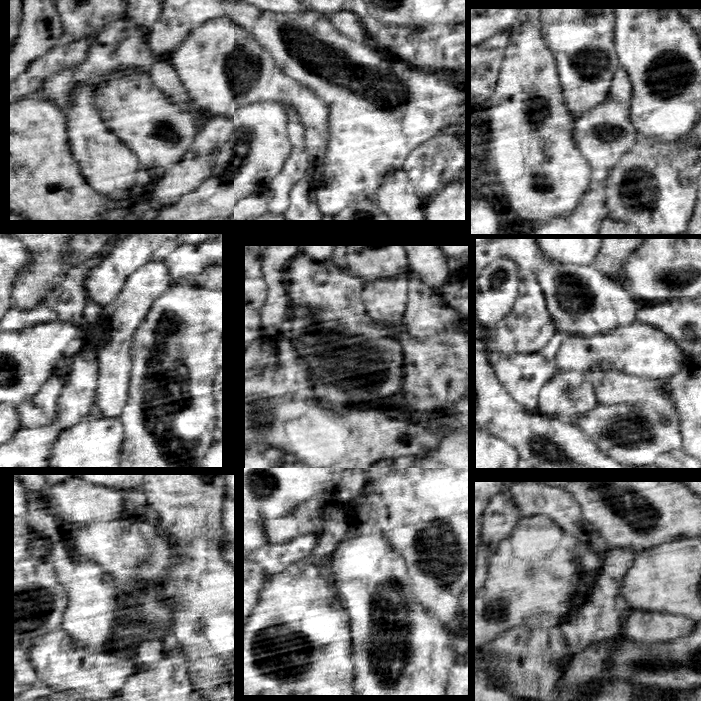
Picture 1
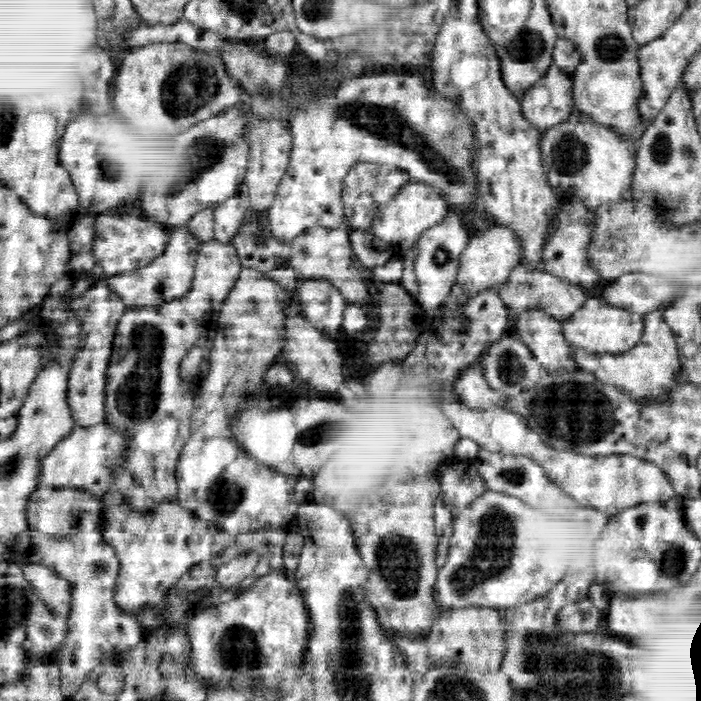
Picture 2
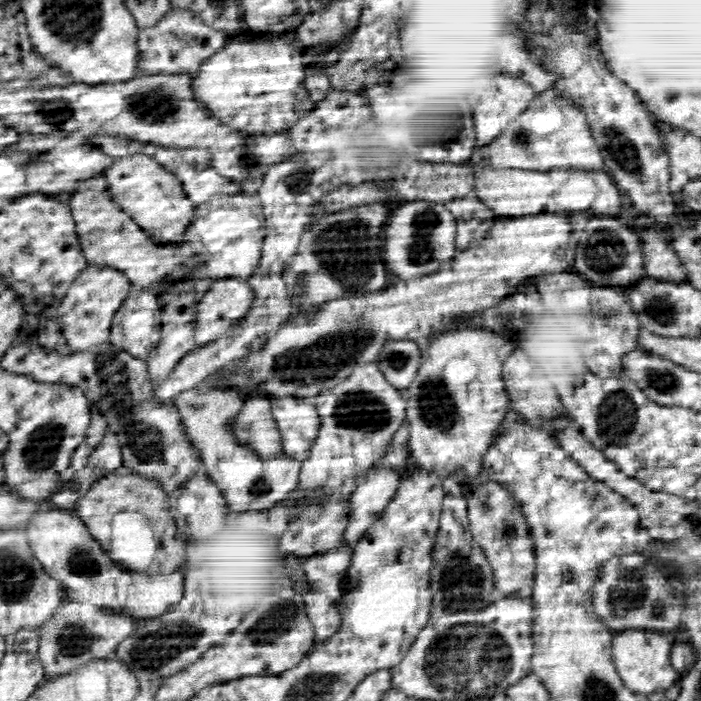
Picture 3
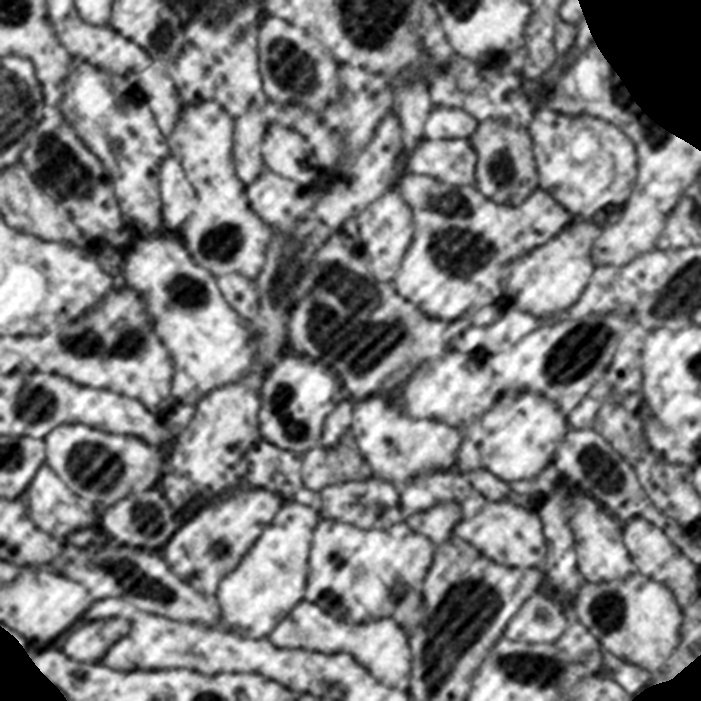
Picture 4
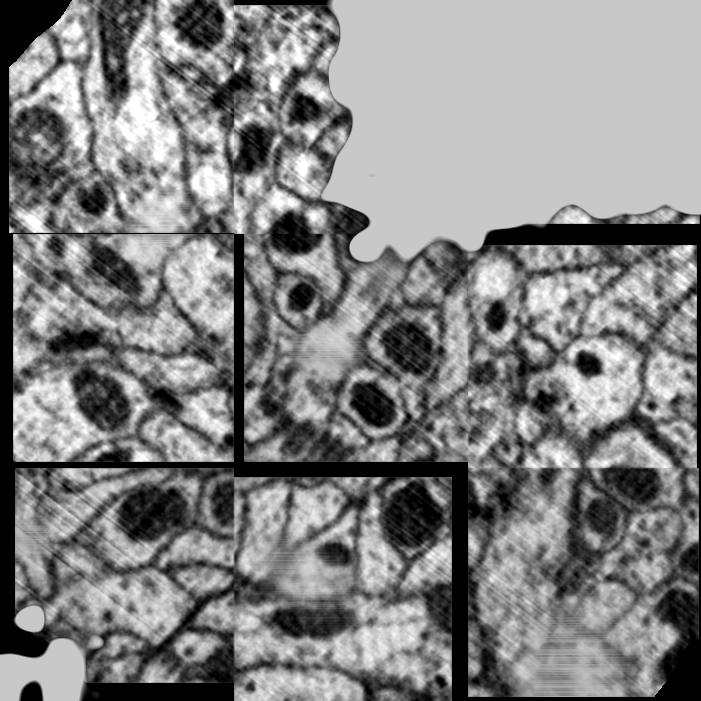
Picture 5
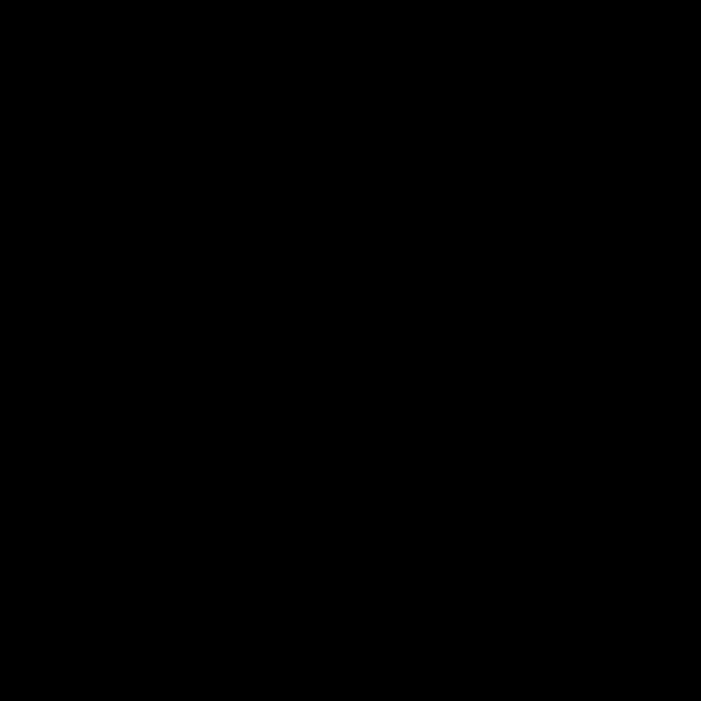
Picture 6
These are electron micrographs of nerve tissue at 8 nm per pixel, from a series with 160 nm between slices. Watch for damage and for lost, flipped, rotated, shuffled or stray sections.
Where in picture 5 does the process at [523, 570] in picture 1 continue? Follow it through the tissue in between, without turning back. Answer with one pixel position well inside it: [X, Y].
[51, 420]

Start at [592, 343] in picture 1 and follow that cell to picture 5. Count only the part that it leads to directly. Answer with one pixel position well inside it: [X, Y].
[91, 599]

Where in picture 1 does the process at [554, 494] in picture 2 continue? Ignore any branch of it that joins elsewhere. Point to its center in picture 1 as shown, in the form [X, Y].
[534, 497]

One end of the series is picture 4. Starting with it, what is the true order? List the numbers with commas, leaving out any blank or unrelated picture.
4, 3, 5, 2, 1

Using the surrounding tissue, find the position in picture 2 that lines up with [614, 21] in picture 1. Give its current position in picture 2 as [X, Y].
[544, 5]

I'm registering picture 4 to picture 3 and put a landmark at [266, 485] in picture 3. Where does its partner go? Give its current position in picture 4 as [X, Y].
[258, 115]

